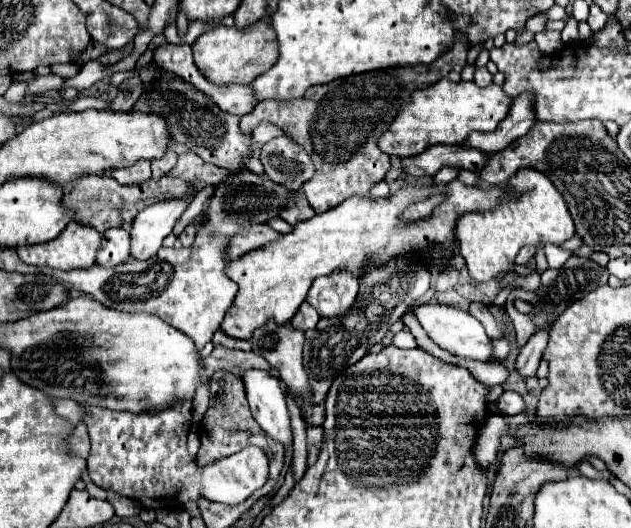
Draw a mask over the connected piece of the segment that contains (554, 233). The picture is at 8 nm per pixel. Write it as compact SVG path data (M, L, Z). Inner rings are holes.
M520 169L508 183L510 191L518 193L518 199L512 199L510 203L502 201L492 211L466 213L456 225L460 253L466 259L470 277L476 281L490 281L500 273L514 271L514 257L524 245L540 247L546 243L564 243L574 237L574 221L566 201L546 175L534 169Z

